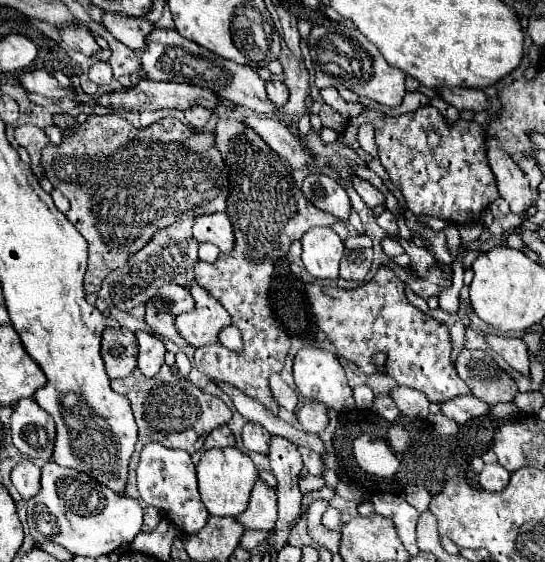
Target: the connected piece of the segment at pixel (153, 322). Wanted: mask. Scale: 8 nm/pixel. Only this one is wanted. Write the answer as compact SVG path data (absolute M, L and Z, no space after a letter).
M151 298L145 304L147 312L145 312L145 322L161 336L165 336L167 340L173 340L179 346L187 346L187 342L177 334L175 326L173 326L173 316L167 314L165 310L155 310L155 306L151 306Z

